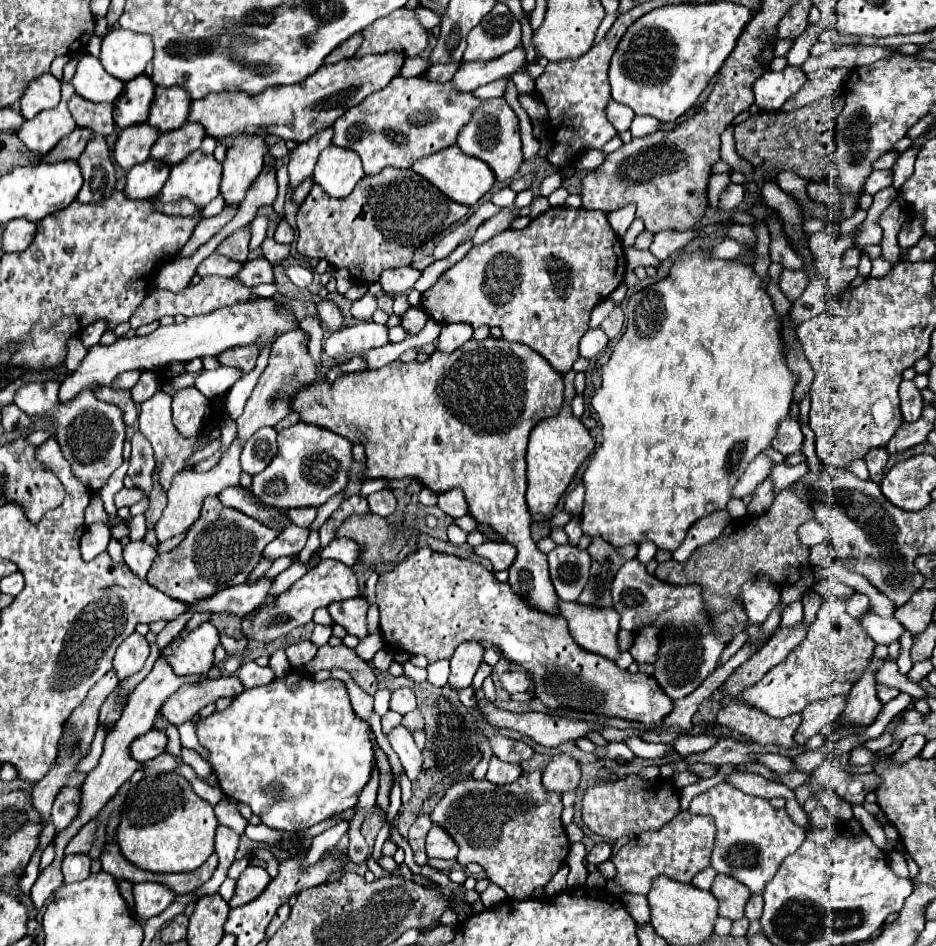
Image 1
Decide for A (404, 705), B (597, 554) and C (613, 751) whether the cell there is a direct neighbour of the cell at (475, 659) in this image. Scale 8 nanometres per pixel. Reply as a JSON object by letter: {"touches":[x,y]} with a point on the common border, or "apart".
{"A":"apart","B":"apart","C":"apart"}

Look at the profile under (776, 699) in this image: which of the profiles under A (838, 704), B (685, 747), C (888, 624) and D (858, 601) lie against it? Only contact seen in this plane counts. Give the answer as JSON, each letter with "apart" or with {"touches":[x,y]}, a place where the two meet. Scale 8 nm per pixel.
{"A":{"touches":[823,698]},"B":"apart","C":{"touches":[866,632]},"D":{"touches":[848,612]}}

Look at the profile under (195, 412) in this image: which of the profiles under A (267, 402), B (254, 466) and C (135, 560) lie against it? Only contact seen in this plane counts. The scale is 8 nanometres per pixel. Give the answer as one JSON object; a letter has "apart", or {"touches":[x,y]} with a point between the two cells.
{"A":"apart","B":"apart","C":"apart"}

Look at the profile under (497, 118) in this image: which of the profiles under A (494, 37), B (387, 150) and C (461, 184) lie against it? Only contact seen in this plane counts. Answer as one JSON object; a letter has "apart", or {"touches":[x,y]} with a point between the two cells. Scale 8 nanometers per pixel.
{"A":"apart","B":{"touches":[467,122]},"C":{"touches":[478,159]}}

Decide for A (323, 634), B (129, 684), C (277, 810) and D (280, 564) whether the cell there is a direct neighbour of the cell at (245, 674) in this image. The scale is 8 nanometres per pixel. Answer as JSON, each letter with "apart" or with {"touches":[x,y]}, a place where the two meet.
{"A":"apart","B":"apart","C":{"touches":[260,685]},"D":"apart"}

